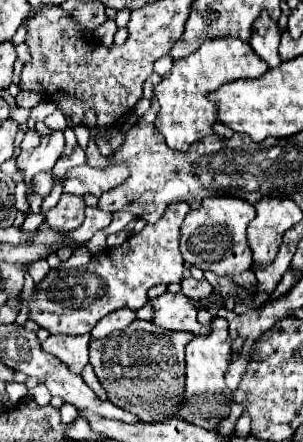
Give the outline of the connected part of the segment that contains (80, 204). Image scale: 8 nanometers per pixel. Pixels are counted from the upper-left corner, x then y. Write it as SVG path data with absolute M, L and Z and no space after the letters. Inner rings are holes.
M62 194L56 208L46 214L46 222L52 228L72 232L84 222L84 198L72 198L72 194Z

